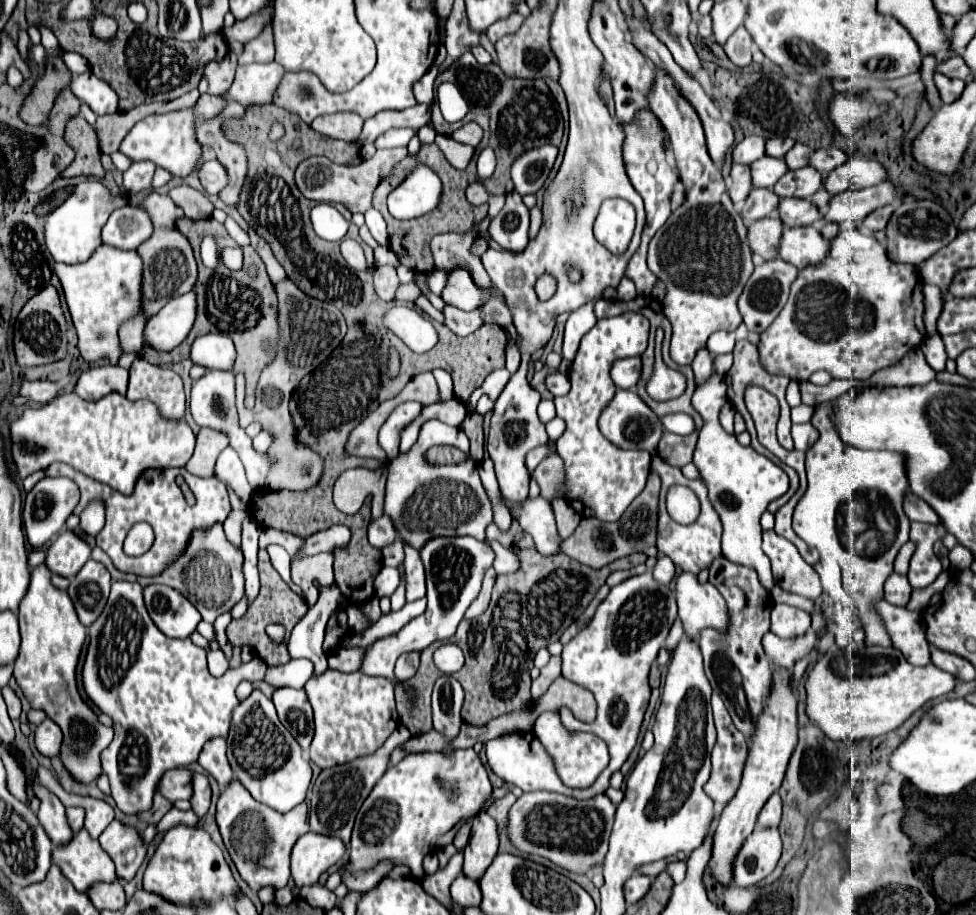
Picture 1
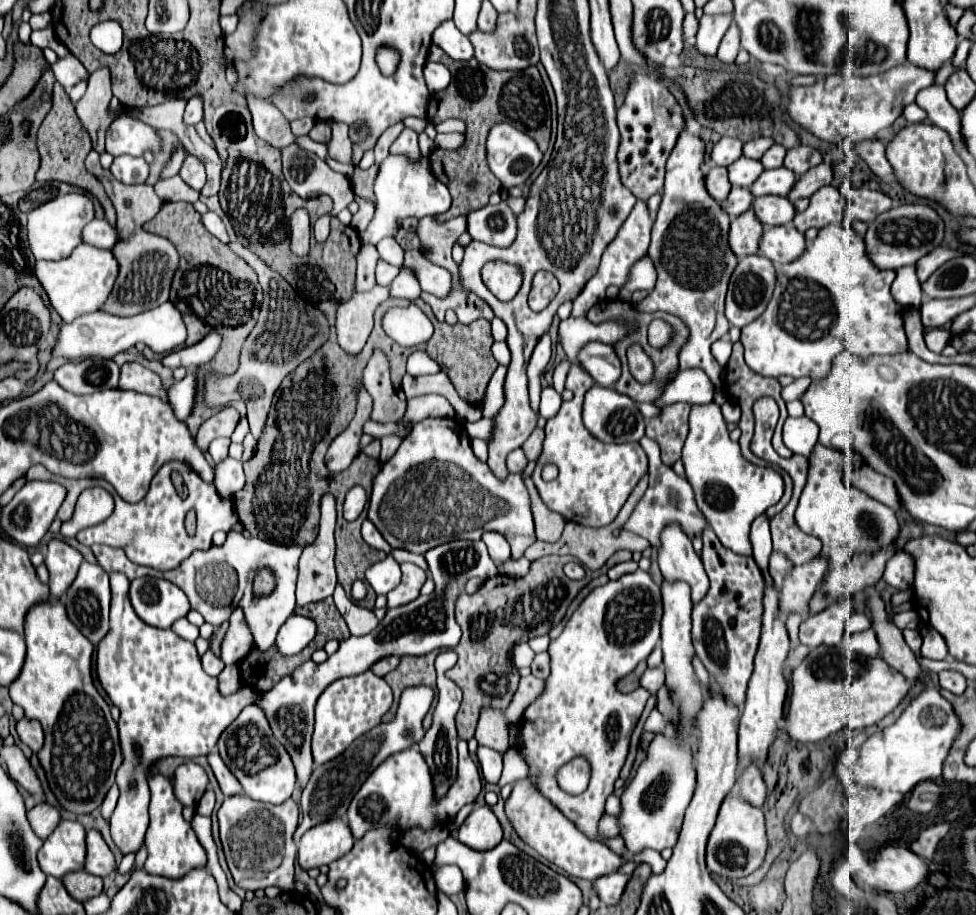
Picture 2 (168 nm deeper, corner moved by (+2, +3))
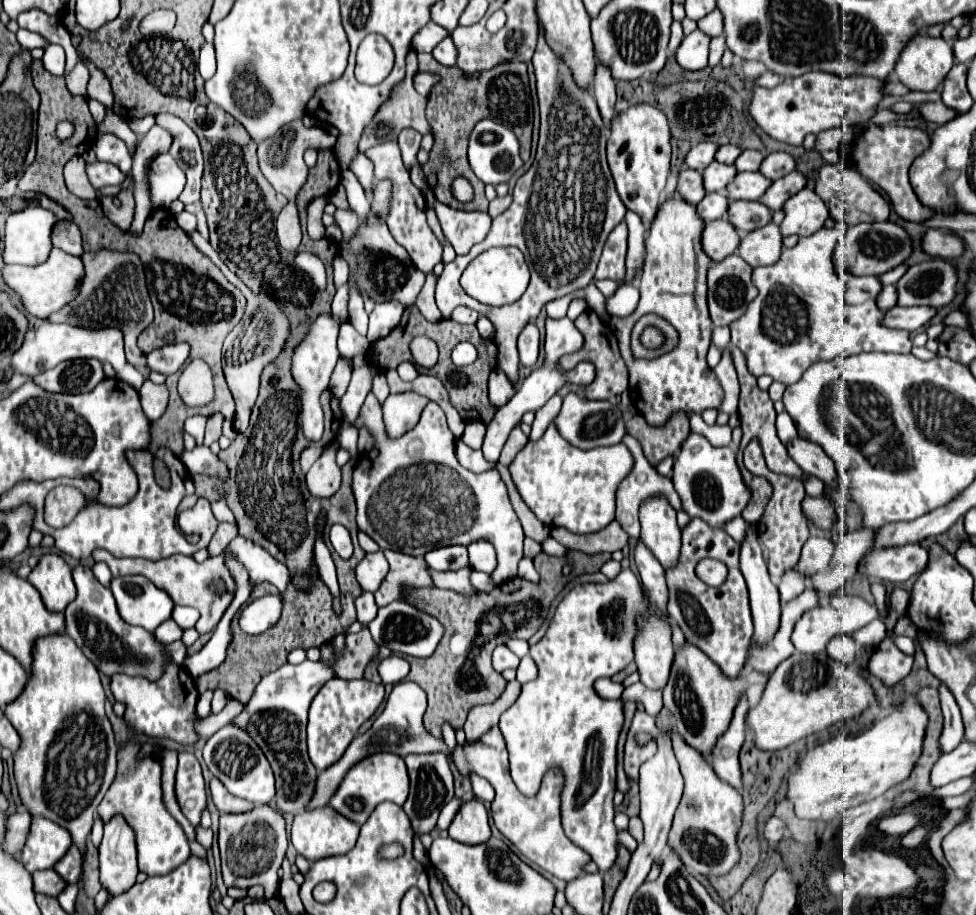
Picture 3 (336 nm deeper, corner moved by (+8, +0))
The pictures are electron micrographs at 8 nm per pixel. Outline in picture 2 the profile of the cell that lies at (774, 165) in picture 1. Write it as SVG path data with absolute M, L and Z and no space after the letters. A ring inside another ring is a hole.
M738 158L736 162L732 162L728 166L728 180L732 186L744 186L748 188L750 182L754 182L754 178L758 178L758 174L762 174L762 164L758 160L750 160L750 158Z

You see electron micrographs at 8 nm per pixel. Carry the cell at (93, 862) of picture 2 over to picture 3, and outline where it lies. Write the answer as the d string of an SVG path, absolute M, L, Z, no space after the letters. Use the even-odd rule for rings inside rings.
M72 845L68 849L68 853L56 863L54 871L68 883L78 885L82 881L82 853L80 849L76 849L76 845Z

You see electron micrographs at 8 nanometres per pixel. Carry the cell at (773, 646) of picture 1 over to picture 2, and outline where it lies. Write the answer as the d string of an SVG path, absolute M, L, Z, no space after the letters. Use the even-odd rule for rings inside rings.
M842 600L842 602L834 602L832 606L828 606L826 610L808 616L802 624L800 624L800 644L808 646L808 648L816 648L816 646L838 646L842 642L842 634L844 634L844 624L850 618L850 614L854 612L852 602L850 600Z

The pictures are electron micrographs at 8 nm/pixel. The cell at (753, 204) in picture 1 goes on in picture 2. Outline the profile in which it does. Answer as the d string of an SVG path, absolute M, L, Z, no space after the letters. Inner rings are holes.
M732 188L720 206L730 218L736 218L738 214L750 210L750 198L754 198L754 196L750 194L748 188Z

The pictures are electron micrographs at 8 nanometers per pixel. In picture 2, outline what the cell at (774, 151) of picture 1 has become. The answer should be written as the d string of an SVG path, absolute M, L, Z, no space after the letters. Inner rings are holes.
M758 138L758 140L750 140L750 142L746 142L744 146L742 146L742 156L746 156L746 158L754 158L754 160L758 160L770 146L774 144L774 140L772 138Z

